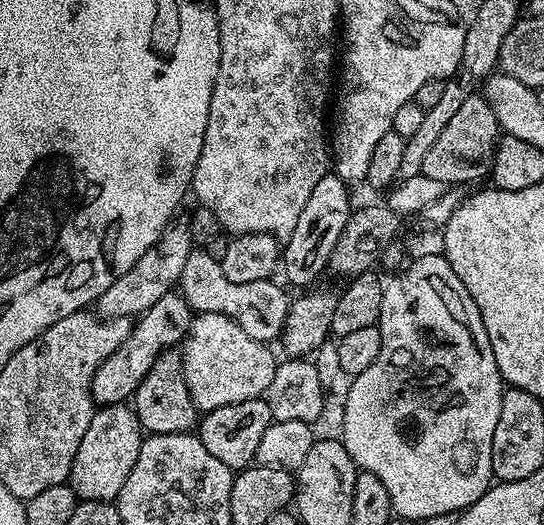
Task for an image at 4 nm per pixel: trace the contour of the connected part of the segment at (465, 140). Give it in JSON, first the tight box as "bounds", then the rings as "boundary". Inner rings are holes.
{"bounds":[423,93,501,188],"boundary":[[[478,93],[467,95],[465,104],[457,108],[457,113],[449,119],[449,124],[441,128],[437,144],[429,148],[423,161],[423,174],[432,180],[441,180],[444,187],[455,188],[458,182],[475,182],[478,178],[486,179],[491,173],[491,162],[495,159],[495,146],[501,140],[501,131],[493,108],[489,108],[487,99]]]}

